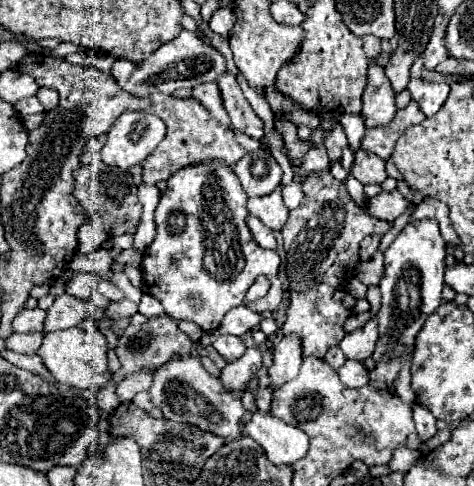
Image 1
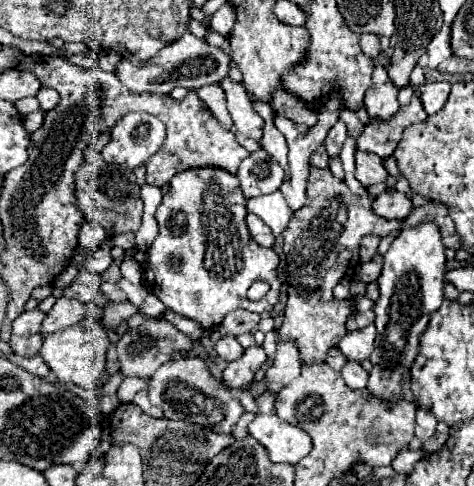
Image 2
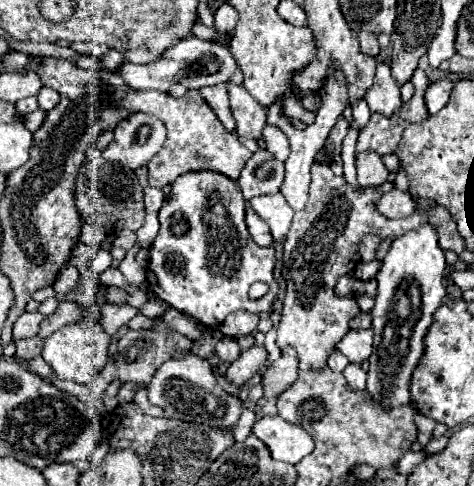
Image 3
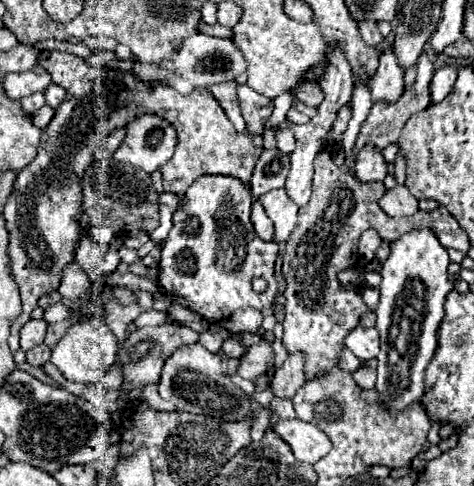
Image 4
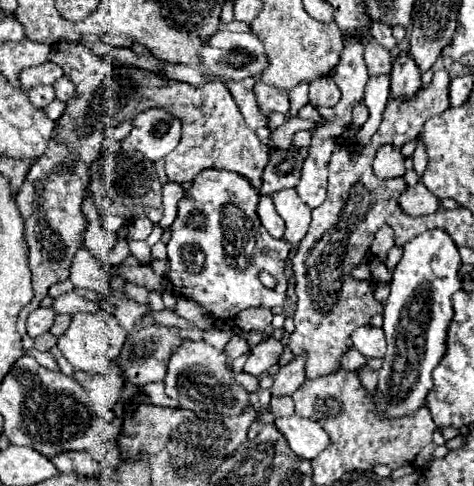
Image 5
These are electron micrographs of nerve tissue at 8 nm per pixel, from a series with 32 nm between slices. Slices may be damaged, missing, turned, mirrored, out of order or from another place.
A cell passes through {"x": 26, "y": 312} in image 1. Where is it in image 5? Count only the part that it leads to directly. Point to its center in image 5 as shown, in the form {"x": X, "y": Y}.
{"x": 41, "y": 320}

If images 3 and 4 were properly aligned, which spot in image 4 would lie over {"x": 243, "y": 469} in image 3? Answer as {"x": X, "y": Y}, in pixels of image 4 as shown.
{"x": 261, "y": 467}

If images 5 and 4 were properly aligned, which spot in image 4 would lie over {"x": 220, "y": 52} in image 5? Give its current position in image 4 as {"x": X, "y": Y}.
{"x": 206, "y": 56}

